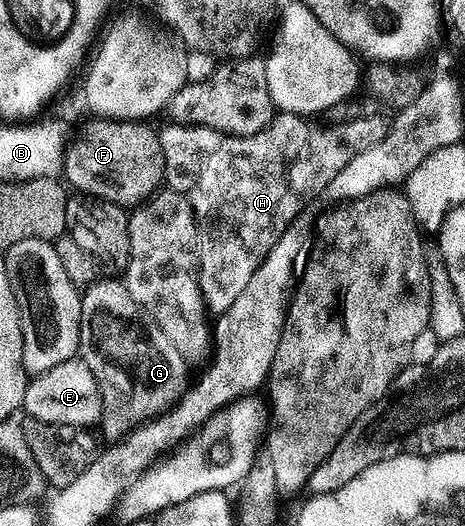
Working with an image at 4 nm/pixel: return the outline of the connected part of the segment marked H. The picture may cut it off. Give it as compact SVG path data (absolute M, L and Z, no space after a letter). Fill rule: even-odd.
M280 112L273 115L270 123L258 130L258 134L249 136L228 136L213 128L171 122L159 129L167 187L173 192L182 193L196 214L198 270L208 279L203 291L209 305L227 305L229 294L239 292L246 282L250 282L250 274L258 270L258 266L270 254L274 242L282 238L284 231L316 195L319 197L324 193L326 186L330 186L330 178L334 178L334 174L338 174L338 170L342 170L342 166L346 166L354 154L362 154L362 150L374 146L374 142L384 137L389 121L383 120L382 116L377 114L345 124L325 126L323 123L312 124L316 122L309 122L292 112Z

